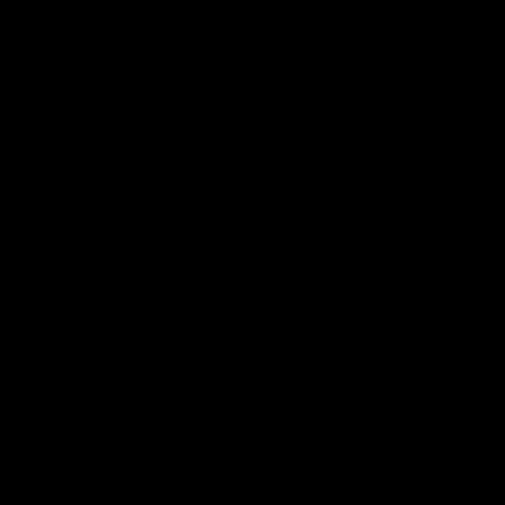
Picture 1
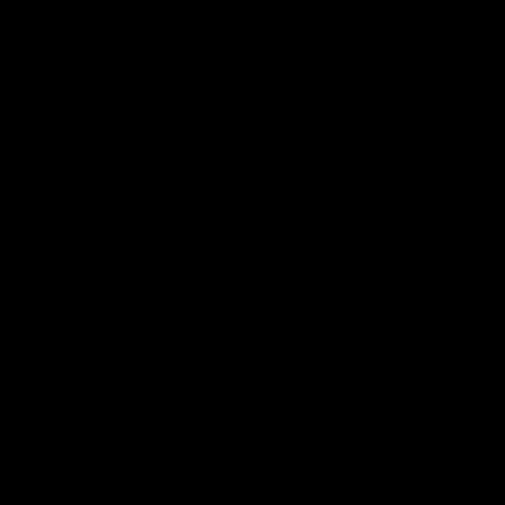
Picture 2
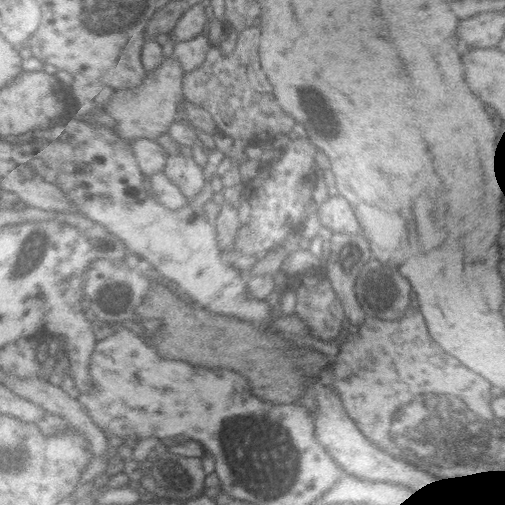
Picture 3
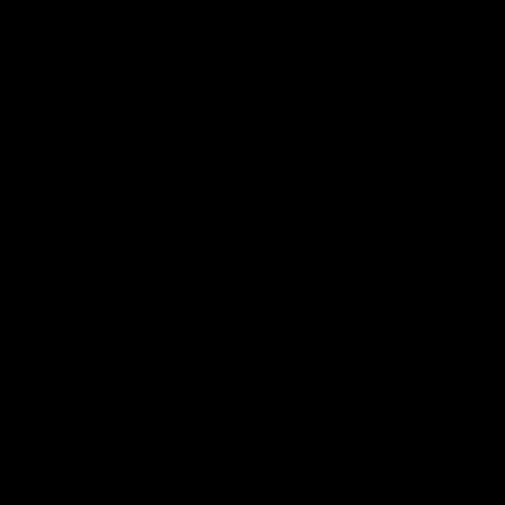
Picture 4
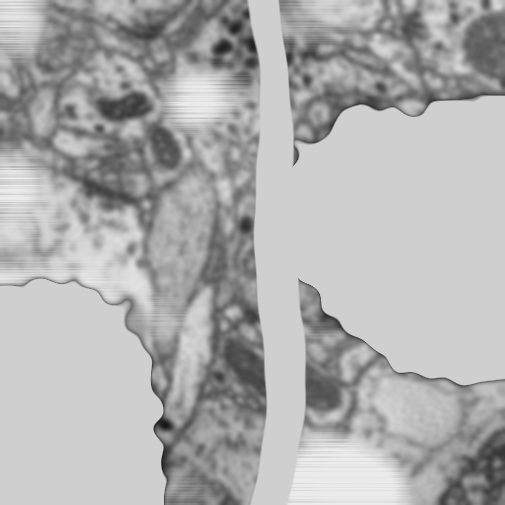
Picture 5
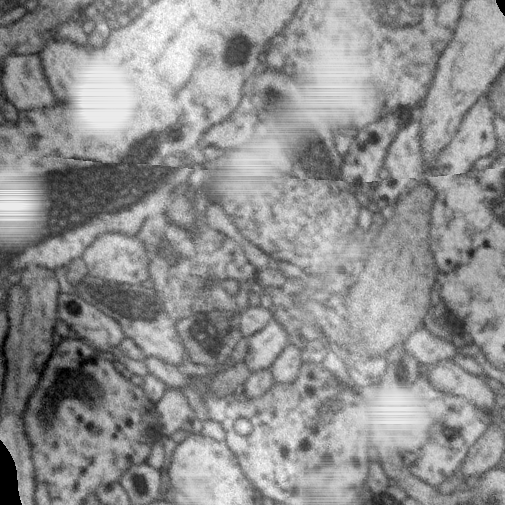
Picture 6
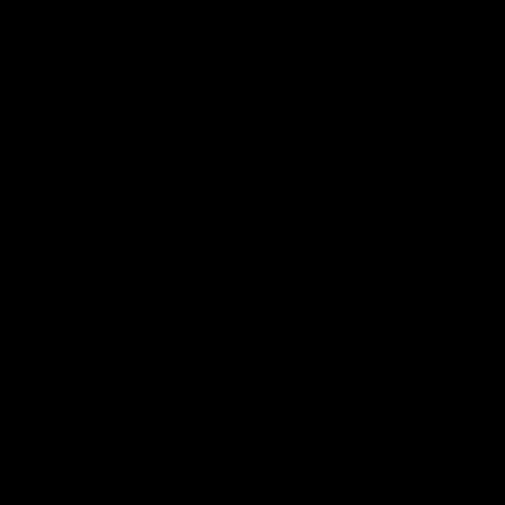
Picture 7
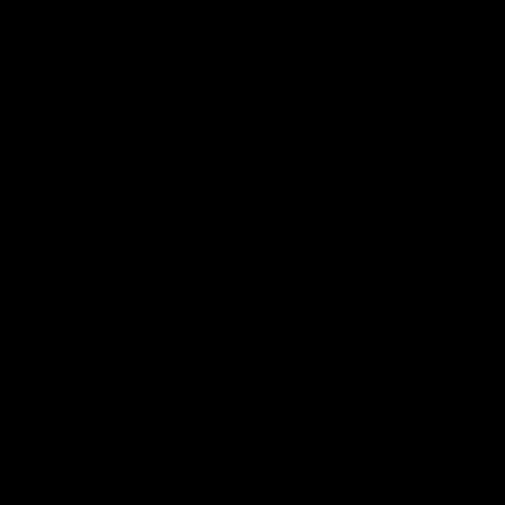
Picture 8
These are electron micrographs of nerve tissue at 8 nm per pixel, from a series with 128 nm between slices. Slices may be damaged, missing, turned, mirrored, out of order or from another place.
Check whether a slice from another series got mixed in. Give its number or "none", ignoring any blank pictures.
none

